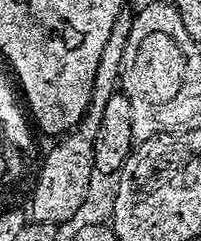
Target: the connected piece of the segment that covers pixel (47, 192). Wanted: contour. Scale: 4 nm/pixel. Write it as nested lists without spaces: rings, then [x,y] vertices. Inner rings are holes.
[[[82,126],[61,137],[47,154],[38,174],[30,208],[31,219],[38,223],[60,225],[73,218],[87,195],[90,176],[94,173],[95,139],[91,131]]]

